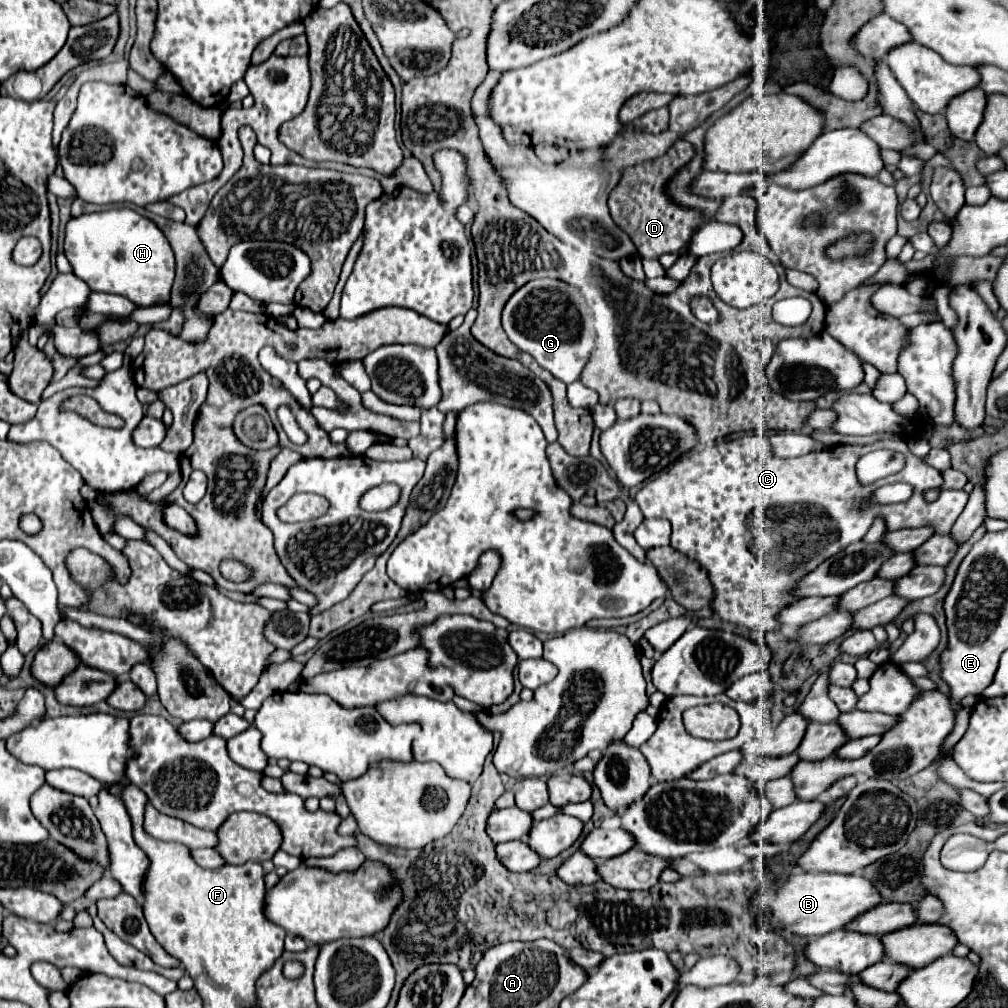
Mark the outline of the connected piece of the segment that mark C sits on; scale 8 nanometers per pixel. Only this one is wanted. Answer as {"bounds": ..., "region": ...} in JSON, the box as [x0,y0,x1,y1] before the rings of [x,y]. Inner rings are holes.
{"bounds":[634,438,968,632],"region":[[[738,438],[738,440],[716,442],[714,446],[686,452],[676,462],[672,462],[664,472],[660,472],[656,478],[646,480],[642,488],[636,492],[634,502],[640,506],[646,518],[670,520],[672,524],[670,546],[682,552],[686,558],[696,560],[708,572],[708,578],[714,586],[714,598],[710,606],[720,620],[726,620],[738,626],[742,624],[758,632],[772,632],[778,628],[776,614],[786,604],[792,602],[792,598],[786,596],[788,586],[792,586],[798,576],[804,576],[806,572],[822,564],[822,560],[834,556],[836,552],[840,552],[842,548],[854,542],[860,542],[878,516],[884,517],[887,531],[932,526],[934,534],[942,534],[942,536],[950,534],[952,524],[962,514],[968,502],[968,494],[964,490],[946,490],[942,488],[942,482],[944,482],[942,474],[936,468],[924,464],[922,458],[914,456],[904,440],[876,440],[870,446],[832,446],[832,448],[810,452],[798,458],[778,460],[776,456],[770,456],[770,454],[760,456],[760,452],[752,456],[748,448],[742,448],[742,438]],[[878,448],[902,452],[906,456],[906,466],[898,474],[892,474],[884,480],[876,480],[872,484],[860,484],[856,476],[856,462],[864,454],[878,450]],[[890,482],[910,484],[914,490],[910,500],[888,506],[872,506],[868,510],[852,508],[854,500],[866,498],[874,488],[882,484],[890,484]],[[926,488],[940,488],[940,498],[930,504],[924,502],[922,492]],[[756,540],[762,542],[760,548],[756,548]]]}

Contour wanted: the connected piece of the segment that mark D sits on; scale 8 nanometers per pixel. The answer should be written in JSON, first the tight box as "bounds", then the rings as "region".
{"bounds":[608,140,702,258],"region":[[[676,140],[666,150],[666,154],[654,160],[624,168],[618,186],[608,196],[608,208],[614,224],[630,236],[630,240],[634,242],[642,258],[660,258],[666,252],[684,252],[690,242],[694,226],[702,224],[702,218],[696,212],[674,206],[664,196],[664,190],[662,190],[664,182],[690,158],[692,158],[692,146],[684,140]]]}

